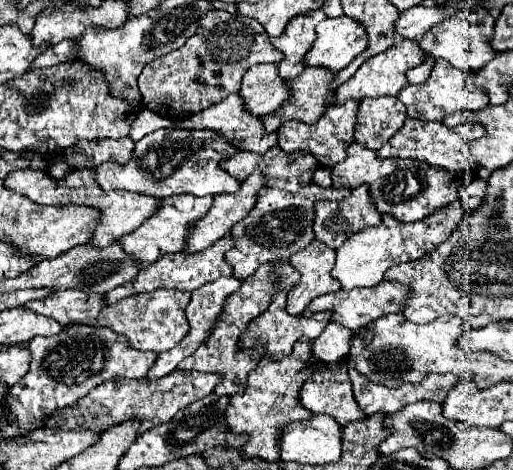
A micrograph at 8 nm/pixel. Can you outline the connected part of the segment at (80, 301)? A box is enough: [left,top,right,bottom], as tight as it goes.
[24,289,190,351]

